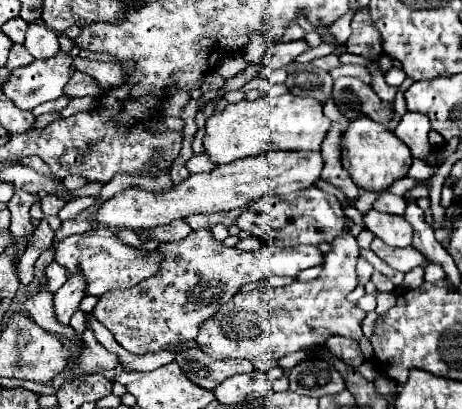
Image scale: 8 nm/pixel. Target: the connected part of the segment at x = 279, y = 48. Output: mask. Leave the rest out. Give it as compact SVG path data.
M296 40L296 42L288 42L288 44L276 44L276 46L268 48L262 64L268 70L278 70L278 68L290 64L298 54L302 54L306 50L308 50L306 40Z

